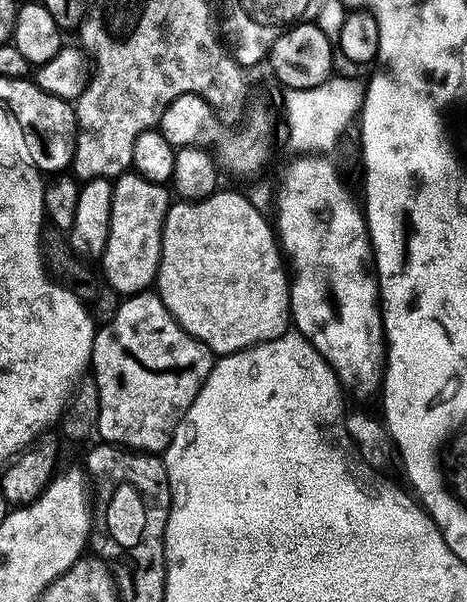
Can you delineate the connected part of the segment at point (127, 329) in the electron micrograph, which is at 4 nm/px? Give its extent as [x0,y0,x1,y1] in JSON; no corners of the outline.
[89,292,215,455]

